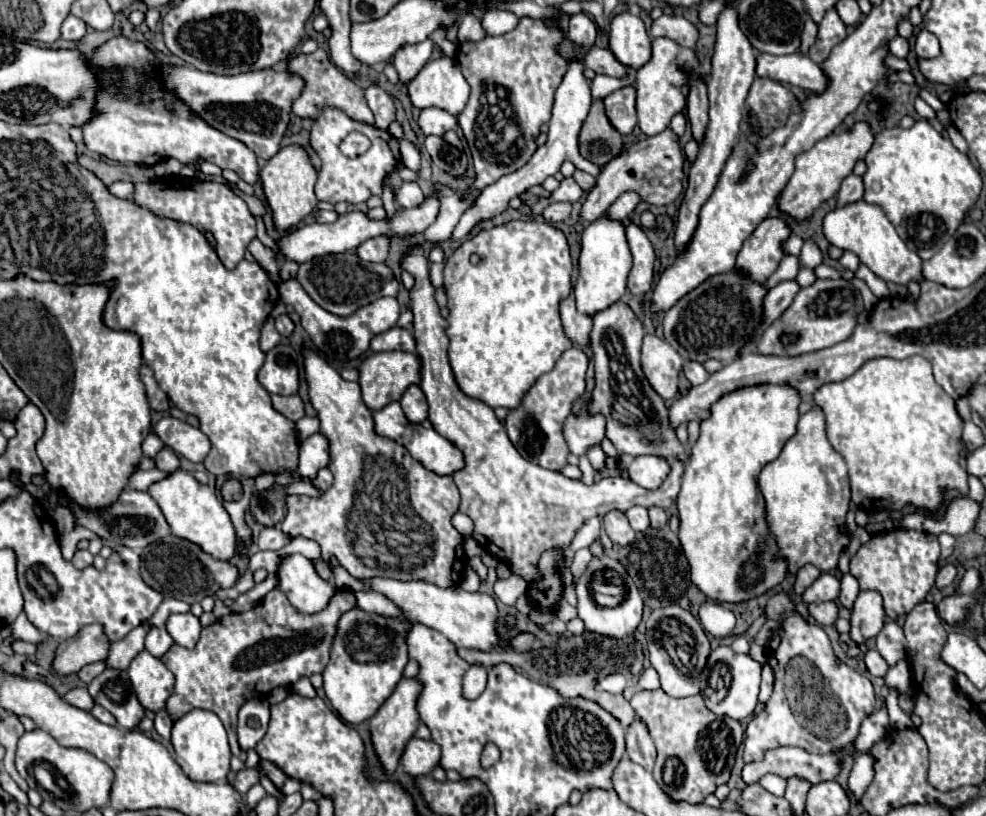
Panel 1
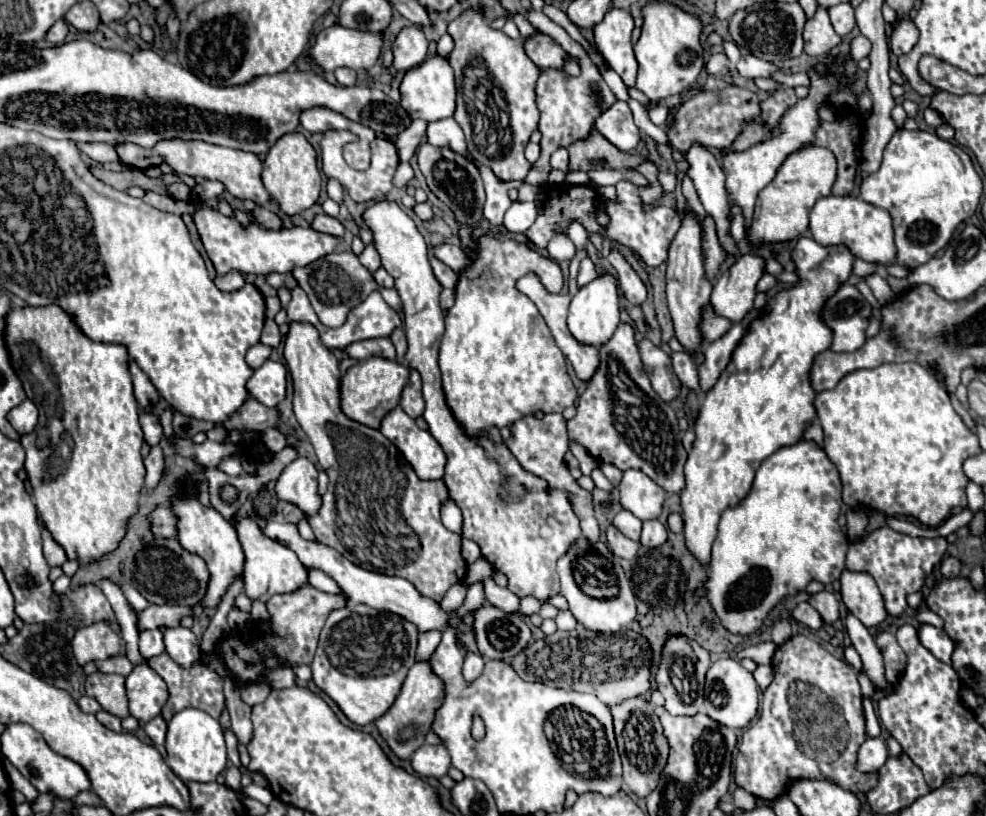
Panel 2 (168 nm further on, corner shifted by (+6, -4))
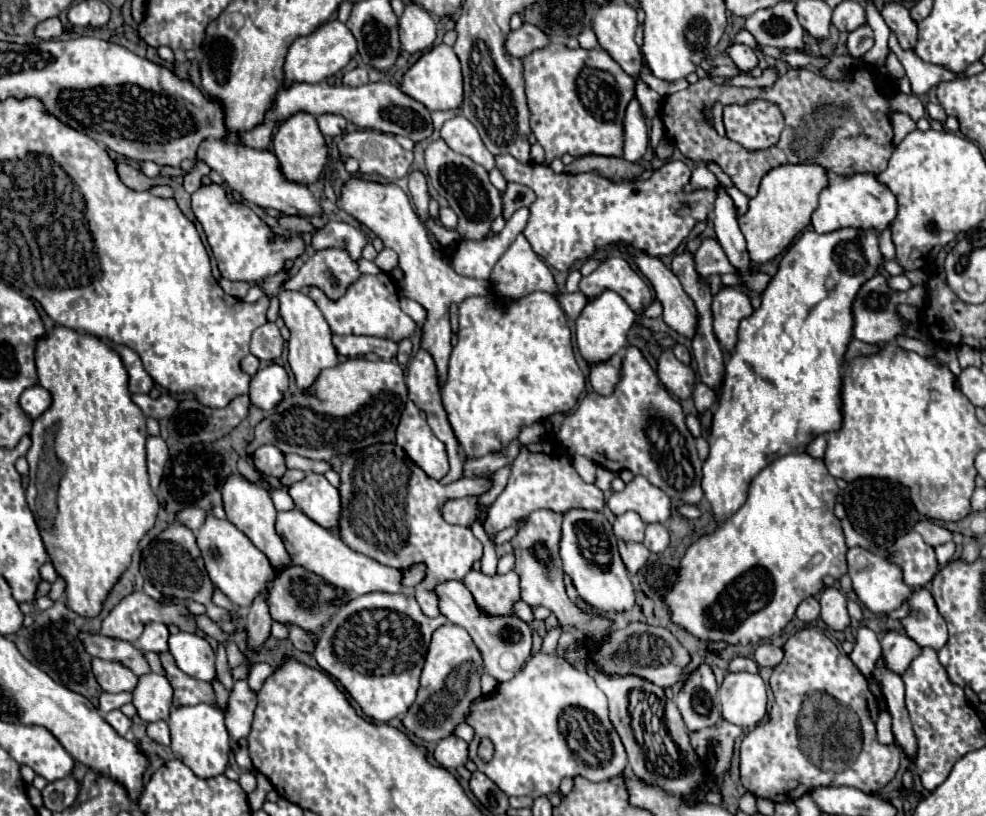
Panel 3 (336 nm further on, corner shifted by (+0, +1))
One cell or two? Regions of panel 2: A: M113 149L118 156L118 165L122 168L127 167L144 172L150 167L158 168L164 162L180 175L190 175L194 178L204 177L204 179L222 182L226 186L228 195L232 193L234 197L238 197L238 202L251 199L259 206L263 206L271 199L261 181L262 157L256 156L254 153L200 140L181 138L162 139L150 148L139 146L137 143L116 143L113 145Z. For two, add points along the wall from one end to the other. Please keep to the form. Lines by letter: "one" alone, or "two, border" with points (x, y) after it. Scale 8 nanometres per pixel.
A: one

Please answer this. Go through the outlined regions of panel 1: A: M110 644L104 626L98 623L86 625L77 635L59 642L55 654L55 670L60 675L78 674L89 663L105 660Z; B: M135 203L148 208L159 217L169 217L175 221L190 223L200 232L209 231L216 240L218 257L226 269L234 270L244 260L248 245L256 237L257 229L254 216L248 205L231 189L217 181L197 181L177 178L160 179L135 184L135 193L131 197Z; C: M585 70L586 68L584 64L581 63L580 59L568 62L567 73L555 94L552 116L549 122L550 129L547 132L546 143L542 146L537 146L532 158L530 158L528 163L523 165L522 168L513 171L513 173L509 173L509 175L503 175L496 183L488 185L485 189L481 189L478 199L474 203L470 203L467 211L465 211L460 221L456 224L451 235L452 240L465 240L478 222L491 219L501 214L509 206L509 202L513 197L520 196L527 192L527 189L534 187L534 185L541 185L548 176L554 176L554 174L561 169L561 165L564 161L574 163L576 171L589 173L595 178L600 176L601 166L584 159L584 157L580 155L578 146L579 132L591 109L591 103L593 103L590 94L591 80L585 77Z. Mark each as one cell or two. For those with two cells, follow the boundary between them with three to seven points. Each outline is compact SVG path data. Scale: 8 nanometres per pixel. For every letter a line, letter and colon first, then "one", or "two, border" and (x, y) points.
A: one
B: one
C: one

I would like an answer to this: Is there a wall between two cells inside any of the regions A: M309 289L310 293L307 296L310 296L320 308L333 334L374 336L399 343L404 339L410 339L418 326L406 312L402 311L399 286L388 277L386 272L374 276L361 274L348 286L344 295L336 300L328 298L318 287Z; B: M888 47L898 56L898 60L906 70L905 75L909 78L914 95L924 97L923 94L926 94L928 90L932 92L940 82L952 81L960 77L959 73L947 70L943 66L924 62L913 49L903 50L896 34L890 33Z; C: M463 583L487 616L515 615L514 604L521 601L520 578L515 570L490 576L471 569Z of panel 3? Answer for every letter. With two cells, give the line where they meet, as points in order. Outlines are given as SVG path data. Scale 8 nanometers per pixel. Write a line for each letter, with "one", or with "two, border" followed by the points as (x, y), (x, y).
A: one
B: one
C: one

